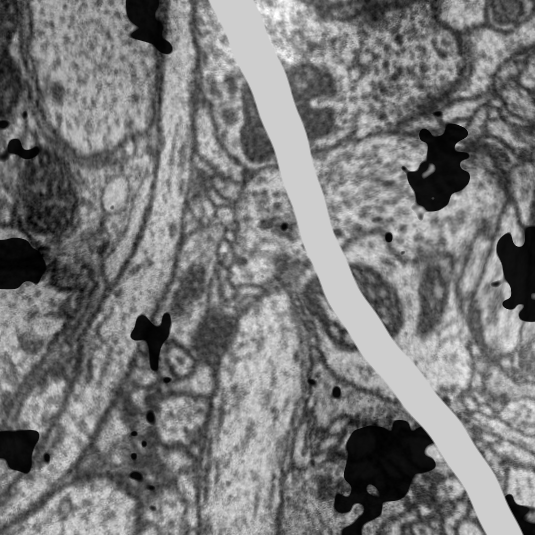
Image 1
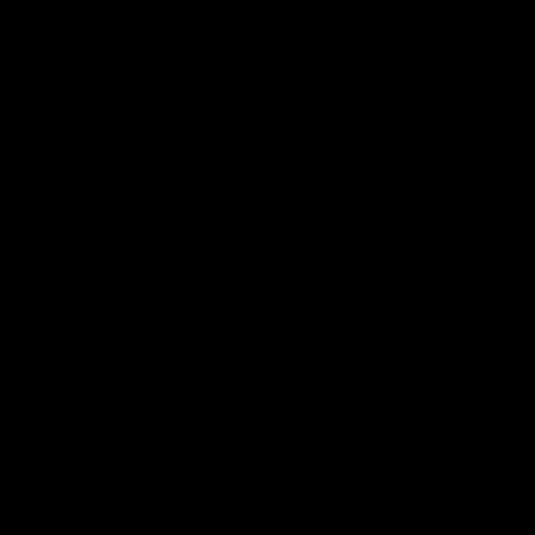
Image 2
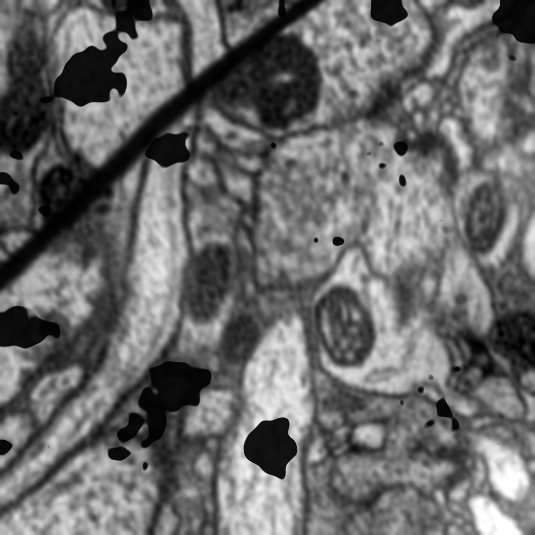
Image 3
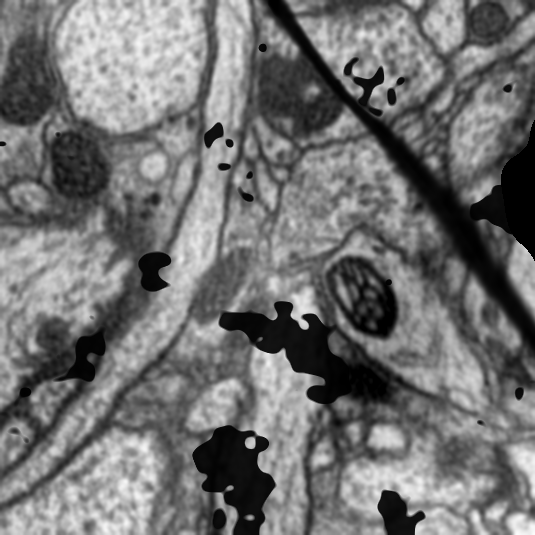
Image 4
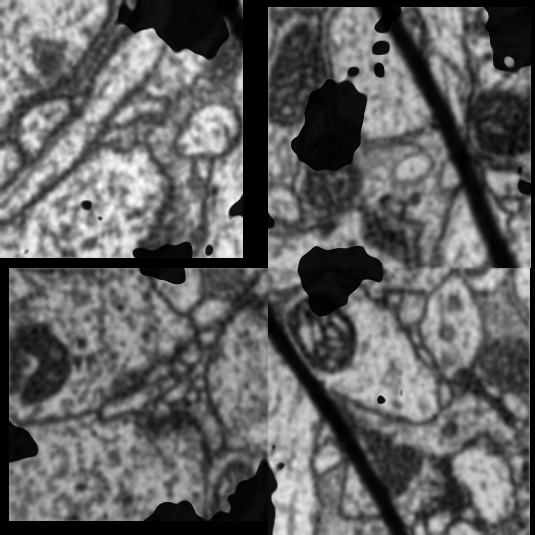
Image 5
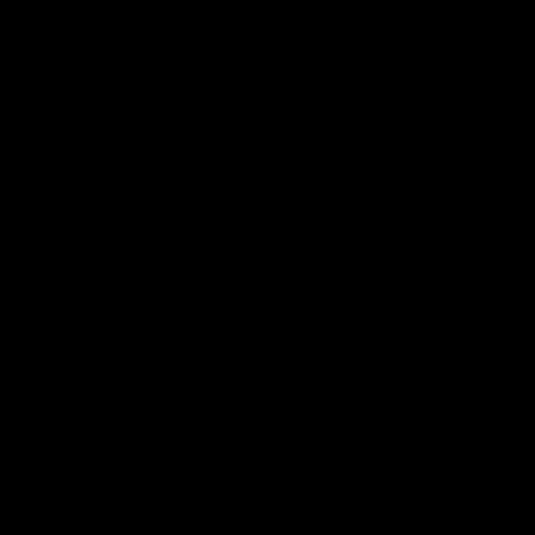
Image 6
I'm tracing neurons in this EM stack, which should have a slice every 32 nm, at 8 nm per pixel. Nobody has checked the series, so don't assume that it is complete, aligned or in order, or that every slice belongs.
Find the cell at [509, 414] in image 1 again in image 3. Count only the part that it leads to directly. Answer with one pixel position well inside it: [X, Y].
[499, 393]

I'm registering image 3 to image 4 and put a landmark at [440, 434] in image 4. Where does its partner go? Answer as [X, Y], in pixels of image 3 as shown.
[409, 427]

